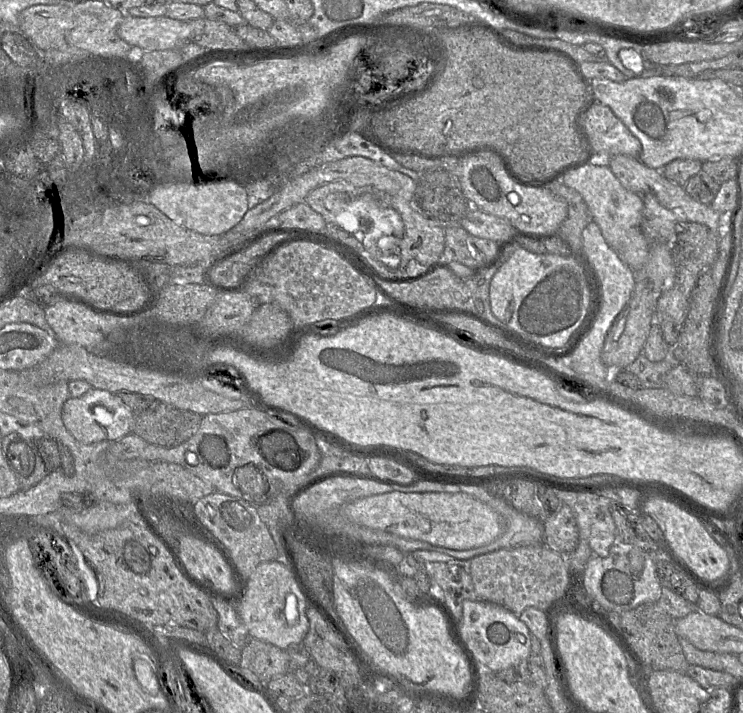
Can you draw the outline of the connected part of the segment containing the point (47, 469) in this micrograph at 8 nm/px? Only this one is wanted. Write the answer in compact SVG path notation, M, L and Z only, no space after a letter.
M11 433L2 438L2 450L20 490L35 486L52 471L40 440L27 440Z

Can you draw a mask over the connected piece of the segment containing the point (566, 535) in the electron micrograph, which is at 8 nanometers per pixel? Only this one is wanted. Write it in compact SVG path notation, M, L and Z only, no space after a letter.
M562 503L559 509L543 520L543 543L562 556L570 555L578 544L579 531L572 509Z

